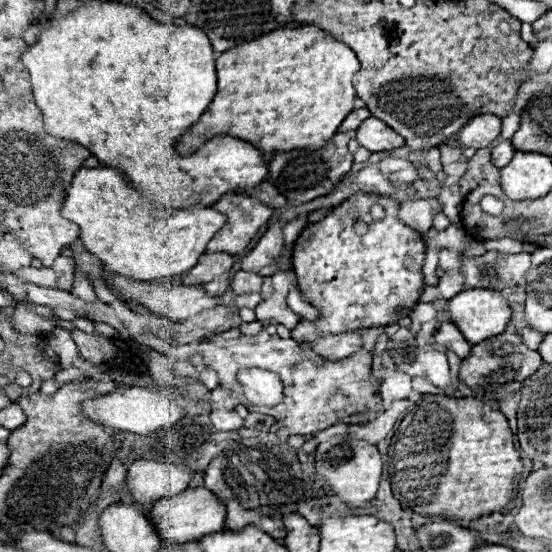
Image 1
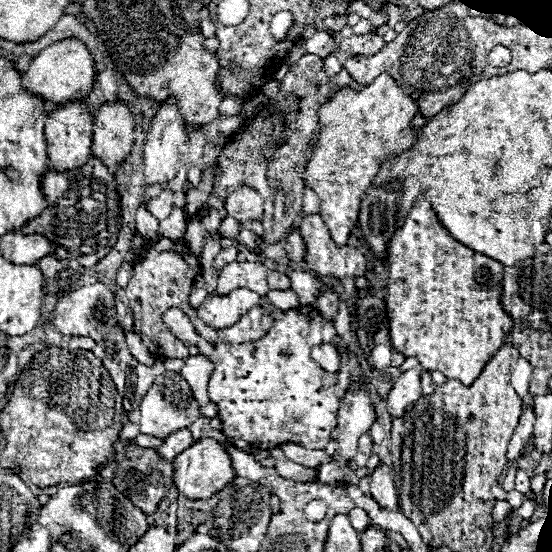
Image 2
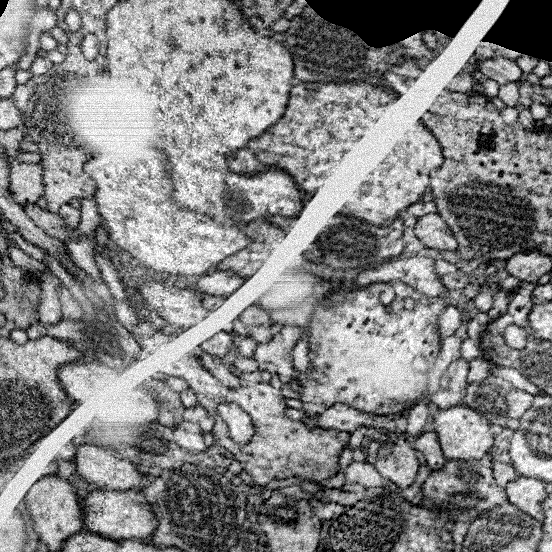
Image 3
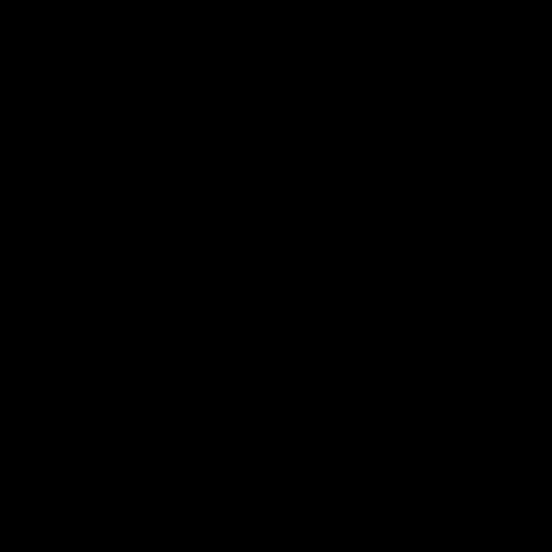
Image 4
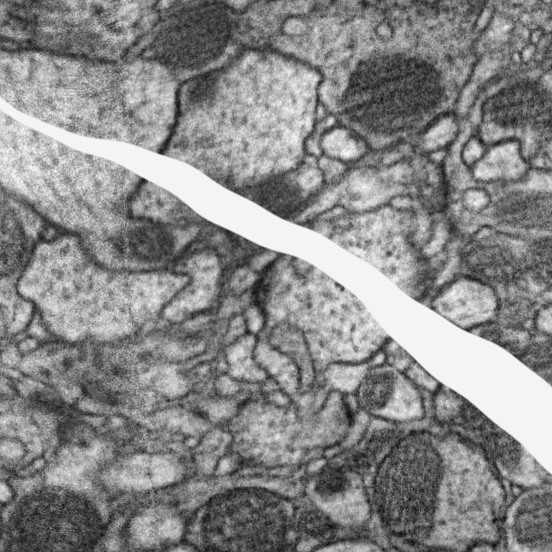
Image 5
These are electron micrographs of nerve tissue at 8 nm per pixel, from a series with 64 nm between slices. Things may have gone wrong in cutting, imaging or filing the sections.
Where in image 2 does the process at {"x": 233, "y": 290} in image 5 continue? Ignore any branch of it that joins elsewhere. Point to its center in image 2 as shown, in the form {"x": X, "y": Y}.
{"x": 327, "y": 303}

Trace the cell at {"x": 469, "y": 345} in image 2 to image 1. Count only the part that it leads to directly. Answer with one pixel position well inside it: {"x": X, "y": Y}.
{"x": 290, "y": 89}

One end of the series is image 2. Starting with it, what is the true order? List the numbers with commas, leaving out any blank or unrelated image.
2, 5, 3, 1

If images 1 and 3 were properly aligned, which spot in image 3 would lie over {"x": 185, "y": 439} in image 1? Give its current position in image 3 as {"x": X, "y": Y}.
{"x": 142, "y": 443}

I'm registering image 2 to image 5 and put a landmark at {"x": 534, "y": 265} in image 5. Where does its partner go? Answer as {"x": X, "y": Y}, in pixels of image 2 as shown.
{"x": 219, "y": 547}

